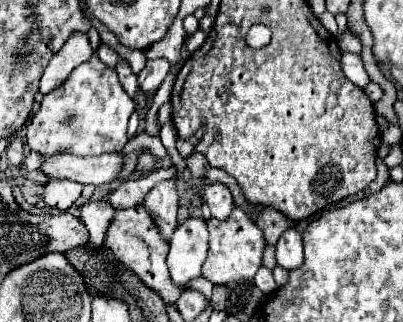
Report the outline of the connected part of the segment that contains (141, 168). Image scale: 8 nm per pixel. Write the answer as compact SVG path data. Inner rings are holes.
M143 149L137 157L137 167L135 173L145 175L145 173L153 173L155 169L159 169L159 157L155 157L149 149Z

